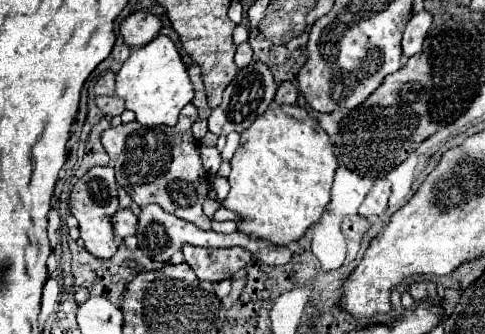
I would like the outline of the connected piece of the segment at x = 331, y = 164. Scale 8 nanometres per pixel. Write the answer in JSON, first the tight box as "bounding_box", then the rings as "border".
{"bounding_box":[223,104,337,244],"border":[[[273,104],[261,114],[251,128],[241,132],[241,144],[231,160],[231,192],[223,202],[225,208],[241,214],[239,230],[263,238],[271,244],[289,244],[299,240],[311,224],[315,224],[329,204],[329,192],[333,174],[337,170],[337,158],[333,156],[333,142],[319,122],[309,112],[295,104]]]}

